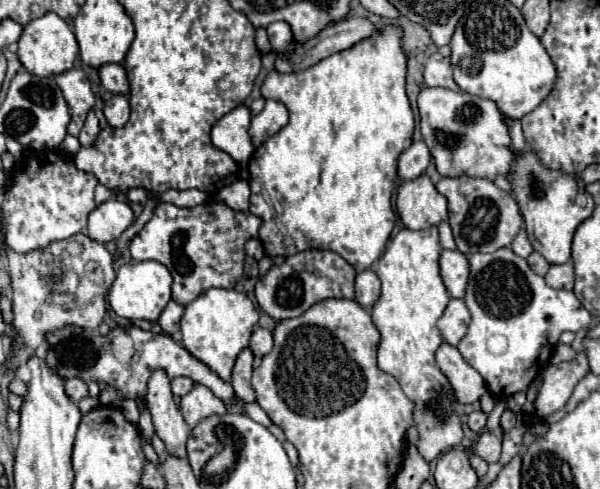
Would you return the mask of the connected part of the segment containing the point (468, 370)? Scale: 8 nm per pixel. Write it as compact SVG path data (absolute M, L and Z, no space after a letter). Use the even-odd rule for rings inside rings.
M442 342L436 352L436 364L450 380L458 402L472 404L480 400L480 396L486 392L482 376L462 358L456 346Z

